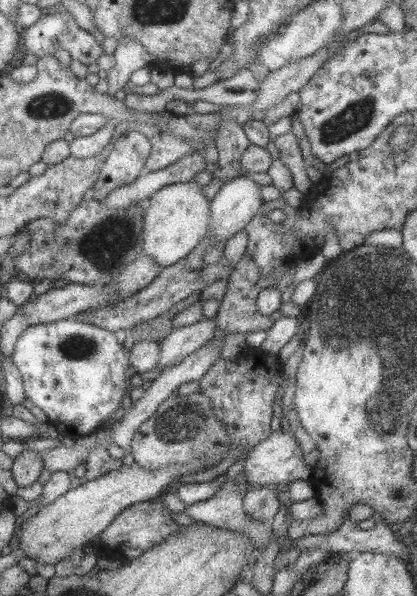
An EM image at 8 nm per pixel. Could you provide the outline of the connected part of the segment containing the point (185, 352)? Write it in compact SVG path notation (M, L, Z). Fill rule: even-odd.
M204 317L197 323L184 328L173 329L168 337L160 343L160 358L157 367L160 371L173 367L184 360L192 351L198 350L214 338L216 321L214 318Z

